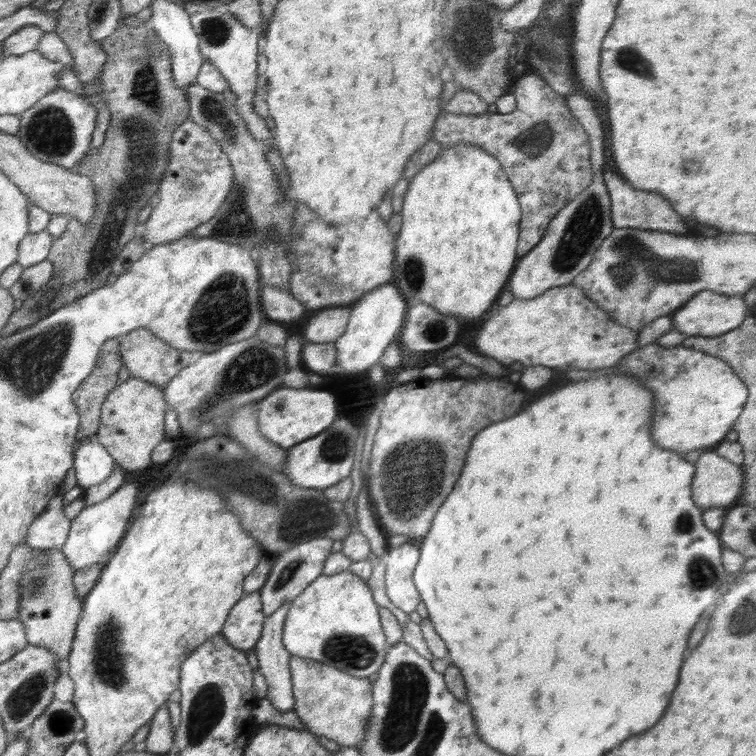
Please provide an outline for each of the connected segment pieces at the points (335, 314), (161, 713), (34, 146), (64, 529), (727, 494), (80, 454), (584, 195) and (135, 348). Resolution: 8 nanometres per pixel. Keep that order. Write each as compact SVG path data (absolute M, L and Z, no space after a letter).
M350 306L328 307L314 312L302 334L305 341L327 343L340 338L346 330L350 313Z
M167 702L156 711L156 714L154 714L149 722L149 727L150 730L142 749L153 755L173 752L175 731L172 730L172 721L168 712Z
M58 88L31 109L21 113L17 135L36 158L70 169L92 149L91 142L94 140L95 129L98 128L98 116L99 111L87 99Z
M62 497L52 498L47 508L35 518L35 522L30 526L26 542L32 549L61 548L70 536L71 519L66 517Z
M708 450L700 455L694 466L691 495L698 508L728 508L738 501L745 477L741 466Z
M97 441L81 443L75 457L76 484L83 490L106 480L117 467L113 456Z
M600 172L595 174L592 184L584 192L580 192L564 208L558 210L540 242L518 260L507 287L516 299L531 299L545 293L549 288L572 283L591 263L594 252L614 229L611 200L602 175Z
M147 328L136 329L126 333L120 339L120 356L130 370L132 376L144 379L146 382L164 388L180 370L194 364L201 356L202 351L185 351L174 348L152 334Z

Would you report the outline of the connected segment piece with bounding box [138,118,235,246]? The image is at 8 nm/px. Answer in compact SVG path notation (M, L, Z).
M190 118L173 131L169 153L170 158L164 178L159 182L153 211L138 233L138 237L152 246L181 239L194 228L208 222L224 205L235 184L227 154L203 126Z

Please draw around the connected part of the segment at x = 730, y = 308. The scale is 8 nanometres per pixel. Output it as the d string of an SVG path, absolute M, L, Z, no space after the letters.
M703 291L671 315L673 328L689 336L717 337L738 328L747 308L741 295Z

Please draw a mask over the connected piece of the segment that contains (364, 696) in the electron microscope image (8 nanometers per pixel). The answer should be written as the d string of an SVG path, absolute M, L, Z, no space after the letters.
M291 656L289 667L295 698L293 710L310 732L334 740L341 746L359 746L371 720L373 683L368 678L354 677L333 666L301 656Z

